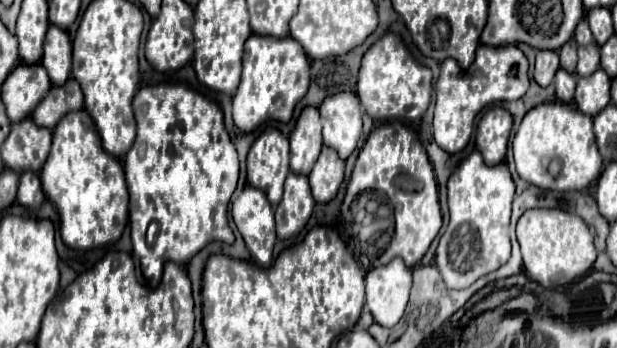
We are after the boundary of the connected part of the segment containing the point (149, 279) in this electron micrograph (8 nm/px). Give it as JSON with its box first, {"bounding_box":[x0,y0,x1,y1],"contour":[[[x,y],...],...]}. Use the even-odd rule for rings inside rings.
{"bounding_box":[125,83,239,287],"contour":[[[159,83],[159,85],[147,85],[147,87],[141,87],[137,91],[137,95],[133,97],[133,113],[135,113],[135,121],[137,121],[137,137],[135,137],[135,143],[133,147],[129,149],[127,157],[125,157],[125,177],[127,177],[127,187],[129,187],[129,195],[131,195],[131,201],[129,201],[129,227],[131,227],[131,243],[133,243],[133,259],[139,263],[139,269],[141,269],[141,283],[147,285],[147,287],[155,287],[159,285],[159,279],[161,279],[161,271],[163,271],[163,265],[167,261],[175,261],[179,265],[185,265],[195,253],[199,253],[207,243],[211,241],[223,241],[223,243],[233,243],[235,241],[235,235],[229,227],[229,219],[227,219],[227,207],[229,207],[229,201],[231,201],[231,195],[237,187],[237,179],[239,179],[239,159],[237,159],[237,151],[225,131],[225,125],[223,125],[223,113],[219,109],[217,103],[205,99],[203,95],[195,93],[193,89],[185,87],[185,85],[167,85],[167,83]]]}

